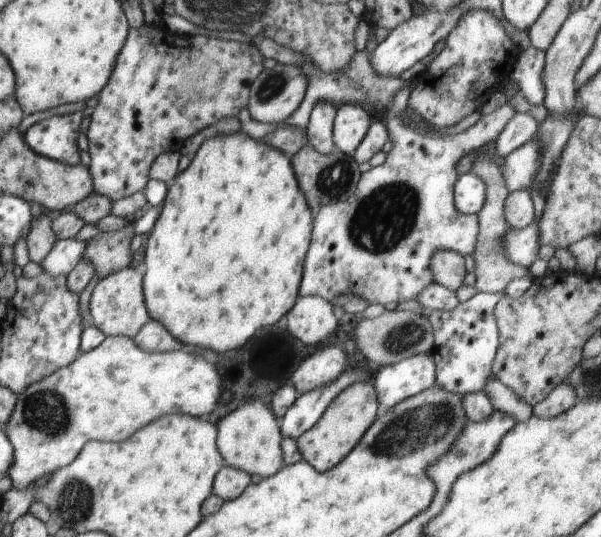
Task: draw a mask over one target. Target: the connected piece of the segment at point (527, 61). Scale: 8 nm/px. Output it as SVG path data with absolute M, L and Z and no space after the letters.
M528 47L526 51L520 51L515 61L510 79L516 81L521 95L536 107L542 107L545 101L545 82L543 72L545 69L544 51Z

